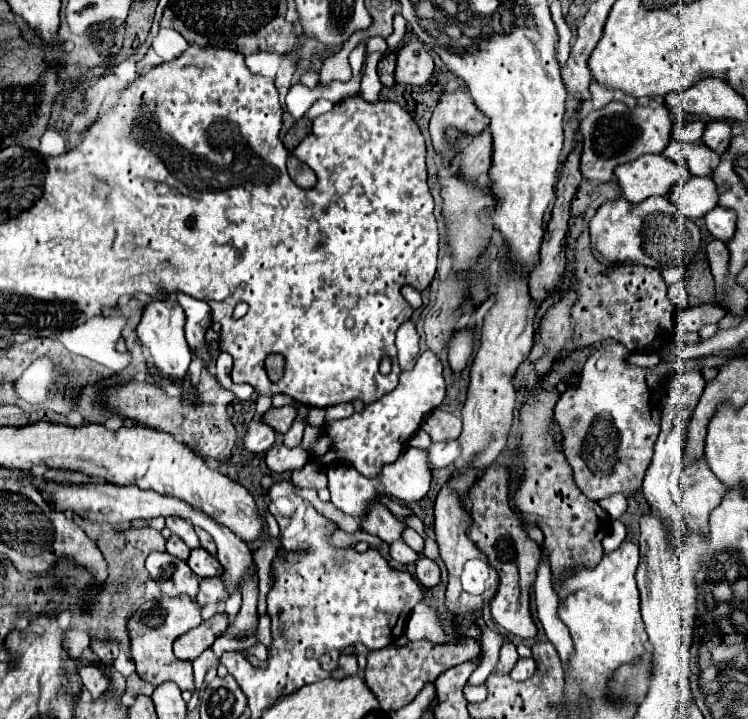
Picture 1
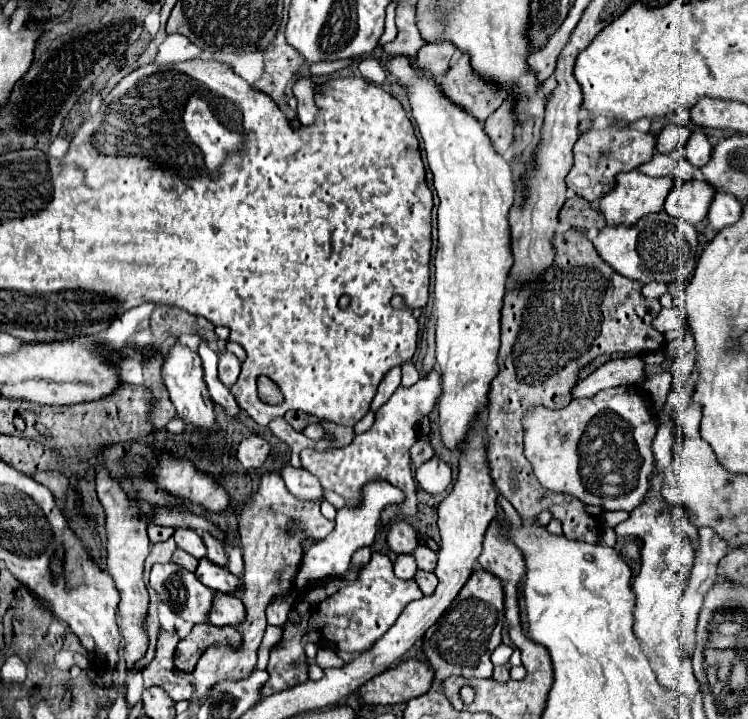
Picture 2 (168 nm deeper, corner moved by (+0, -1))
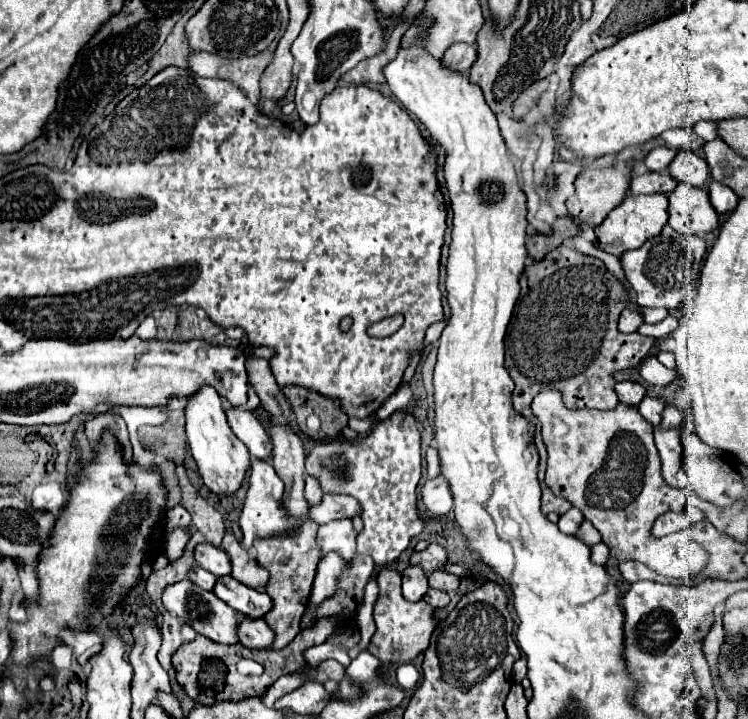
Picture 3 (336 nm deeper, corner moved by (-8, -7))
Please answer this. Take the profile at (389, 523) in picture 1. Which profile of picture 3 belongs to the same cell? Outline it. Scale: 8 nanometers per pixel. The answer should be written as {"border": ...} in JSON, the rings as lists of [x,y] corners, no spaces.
{"border":[[[430,544],[426,550],[422,552],[414,552],[410,558],[410,564],[418,564],[424,568],[424,572],[432,572],[432,570],[442,570],[448,564],[448,554],[442,546],[438,544]]]}

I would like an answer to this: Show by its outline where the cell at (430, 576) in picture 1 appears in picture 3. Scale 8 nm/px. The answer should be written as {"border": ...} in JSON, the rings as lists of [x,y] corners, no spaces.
{"border":[[[430,588],[426,592],[426,596],[424,596],[424,602],[428,602],[434,610],[444,610],[450,604],[450,596],[446,592],[442,592],[442,590]]]}

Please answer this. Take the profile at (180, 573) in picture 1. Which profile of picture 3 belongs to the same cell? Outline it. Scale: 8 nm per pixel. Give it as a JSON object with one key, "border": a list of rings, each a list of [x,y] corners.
{"border":[[[190,580],[184,582],[176,582],[172,586],[168,586],[164,590],[164,608],[172,614],[176,614],[184,624],[192,626],[198,634],[218,642],[218,644],[238,644],[238,634],[236,628],[240,624],[238,612],[230,610],[230,606],[226,606],[226,602],[222,602],[214,592],[206,592],[202,588],[198,588],[196,584],[192,584]]]}

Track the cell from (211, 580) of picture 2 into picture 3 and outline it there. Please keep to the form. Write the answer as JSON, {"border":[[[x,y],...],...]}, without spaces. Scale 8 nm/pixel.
{"border":[[[232,576],[218,578],[214,594],[232,606],[236,612],[248,618],[264,618],[272,610],[272,598],[266,592],[258,592],[234,580]]]}

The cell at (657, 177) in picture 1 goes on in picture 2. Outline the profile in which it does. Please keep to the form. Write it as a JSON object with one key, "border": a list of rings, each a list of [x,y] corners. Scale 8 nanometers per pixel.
{"border":[[[630,170],[630,172],[624,172],[624,174],[620,172],[618,184],[614,184],[612,192],[608,192],[600,200],[600,212],[606,216],[606,224],[610,224],[610,226],[620,224],[620,222],[626,224],[626,226],[632,226],[642,216],[646,216],[650,212],[660,212],[672,186],[674,186],[674,178],[670,178],[670,176],[652,178],[652,176],[646,176],[638,170]]]}

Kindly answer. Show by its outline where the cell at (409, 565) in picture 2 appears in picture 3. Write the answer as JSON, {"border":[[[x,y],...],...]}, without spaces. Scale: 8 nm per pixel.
{"border":[[[408,566],[402,572],[402,592],[404,598],[410,602],[418,602],[424,598],[428,590],[428,578],[426,572],[420,570],[420,566]]]}

